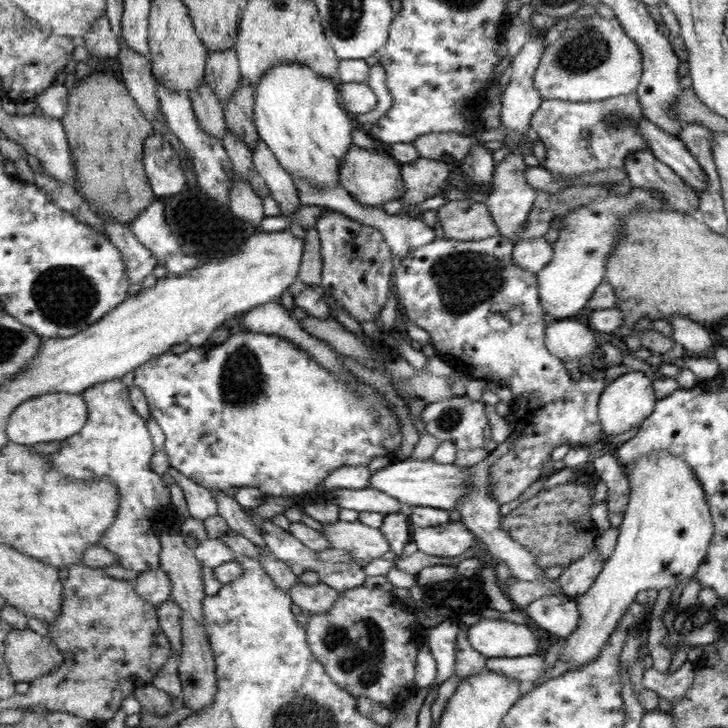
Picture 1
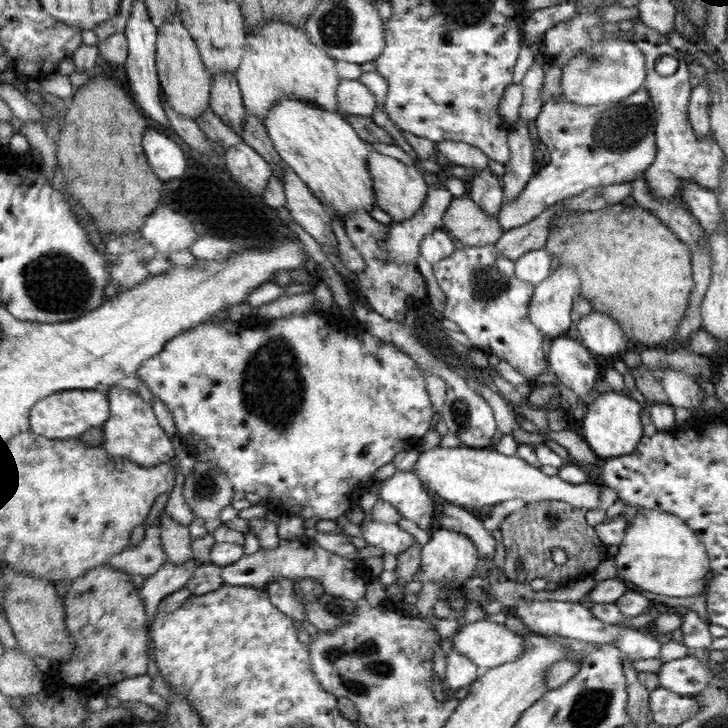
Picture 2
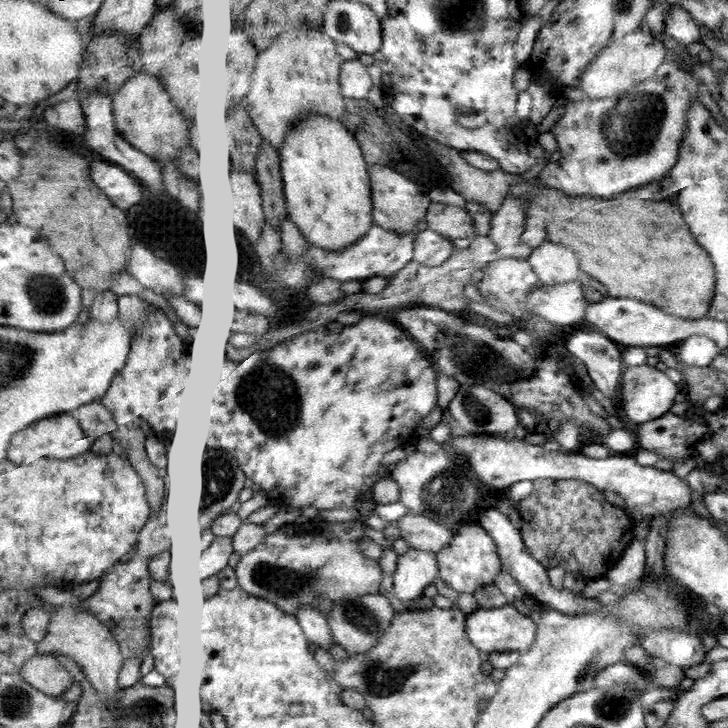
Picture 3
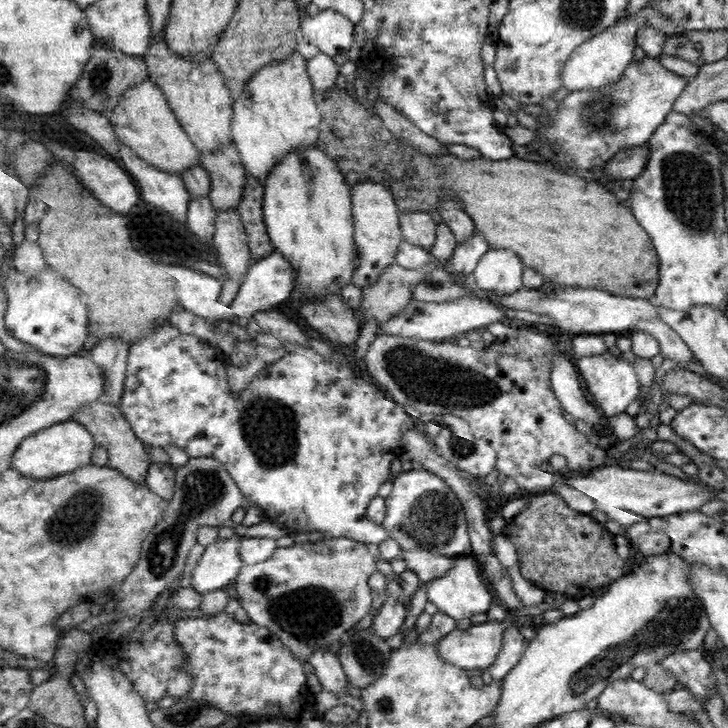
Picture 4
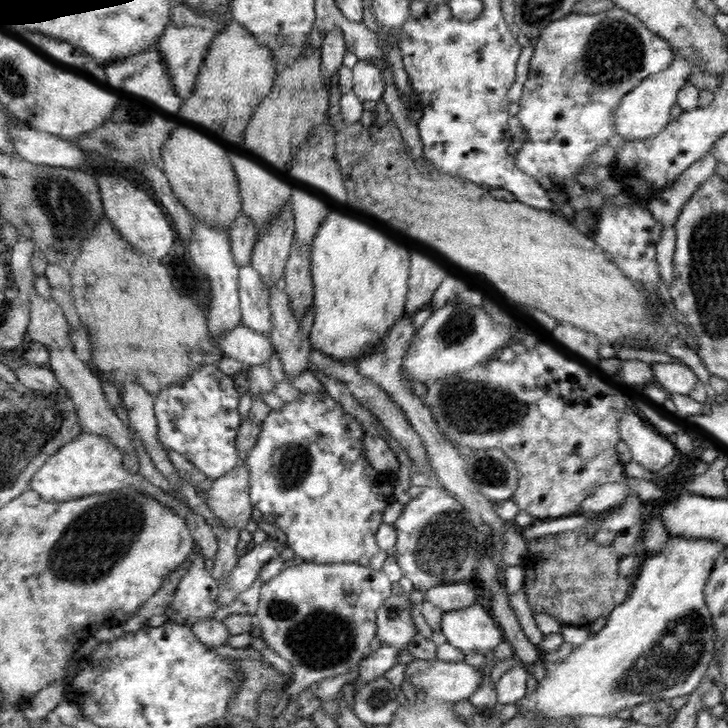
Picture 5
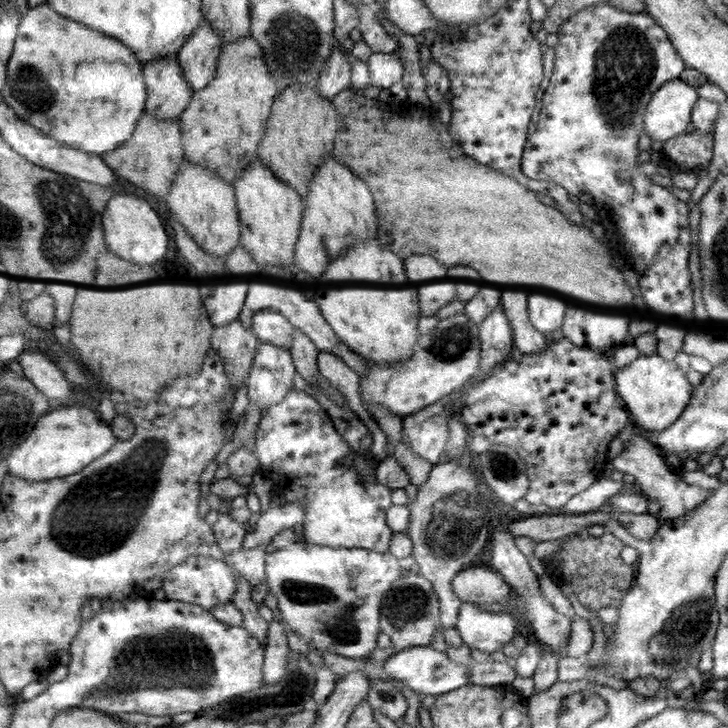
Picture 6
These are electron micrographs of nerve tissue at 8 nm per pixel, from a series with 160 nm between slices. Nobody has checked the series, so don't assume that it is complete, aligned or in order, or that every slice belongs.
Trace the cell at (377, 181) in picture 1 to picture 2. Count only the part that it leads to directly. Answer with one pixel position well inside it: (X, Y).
(399, 188)

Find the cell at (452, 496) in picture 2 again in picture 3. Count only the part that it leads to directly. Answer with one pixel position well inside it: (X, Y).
(643, 490)

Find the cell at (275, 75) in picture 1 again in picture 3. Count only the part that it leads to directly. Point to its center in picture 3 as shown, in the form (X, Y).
(327, 184)

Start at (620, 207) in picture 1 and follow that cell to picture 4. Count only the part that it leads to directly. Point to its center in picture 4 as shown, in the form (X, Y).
(433, 322)

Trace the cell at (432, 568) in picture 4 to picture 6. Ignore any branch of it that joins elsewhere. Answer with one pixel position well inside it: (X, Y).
(478, 585)

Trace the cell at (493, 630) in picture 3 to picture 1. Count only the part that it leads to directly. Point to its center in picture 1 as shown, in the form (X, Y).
(494, 639)

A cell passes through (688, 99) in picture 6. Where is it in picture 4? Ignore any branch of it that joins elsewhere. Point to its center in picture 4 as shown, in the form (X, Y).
(602, 60)

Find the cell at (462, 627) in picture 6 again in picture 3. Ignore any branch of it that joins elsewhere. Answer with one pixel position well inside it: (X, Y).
(471, 561)

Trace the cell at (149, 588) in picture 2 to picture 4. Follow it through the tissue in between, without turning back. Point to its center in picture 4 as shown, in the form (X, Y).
(221, 563)

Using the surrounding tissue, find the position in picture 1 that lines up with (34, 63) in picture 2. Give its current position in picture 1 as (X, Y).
(16, 85)

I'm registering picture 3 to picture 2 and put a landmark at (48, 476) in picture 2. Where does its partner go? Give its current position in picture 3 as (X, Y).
(50, 493)

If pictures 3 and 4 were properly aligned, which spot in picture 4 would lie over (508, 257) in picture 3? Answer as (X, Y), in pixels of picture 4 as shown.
(456, 266)

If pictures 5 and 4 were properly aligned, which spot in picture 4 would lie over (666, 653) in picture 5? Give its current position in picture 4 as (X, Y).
(666, 618)

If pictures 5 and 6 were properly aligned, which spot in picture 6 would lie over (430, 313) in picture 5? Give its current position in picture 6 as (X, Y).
(434, 320)

